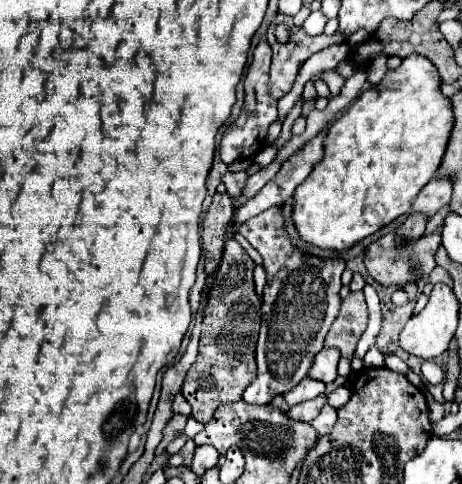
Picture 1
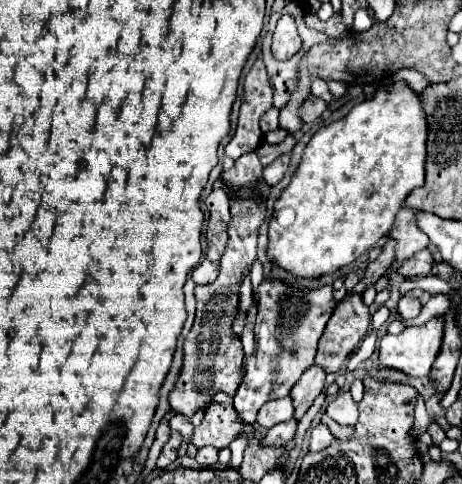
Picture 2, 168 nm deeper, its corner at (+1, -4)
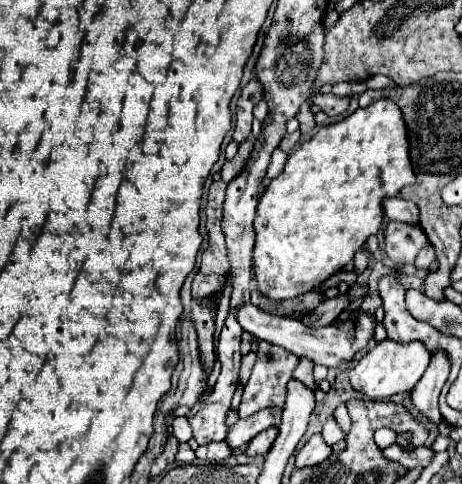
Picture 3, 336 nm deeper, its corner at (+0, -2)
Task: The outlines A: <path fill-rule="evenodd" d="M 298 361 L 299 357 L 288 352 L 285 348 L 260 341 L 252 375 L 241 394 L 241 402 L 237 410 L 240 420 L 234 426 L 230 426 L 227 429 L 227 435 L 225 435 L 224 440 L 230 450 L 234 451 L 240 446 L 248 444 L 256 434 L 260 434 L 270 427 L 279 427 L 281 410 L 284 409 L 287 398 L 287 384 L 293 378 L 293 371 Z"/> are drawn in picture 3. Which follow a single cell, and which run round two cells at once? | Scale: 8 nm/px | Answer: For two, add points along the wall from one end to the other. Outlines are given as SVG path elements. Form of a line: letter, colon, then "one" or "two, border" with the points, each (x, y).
A: two, border (280, 410), (265, 409), (240, 419)

